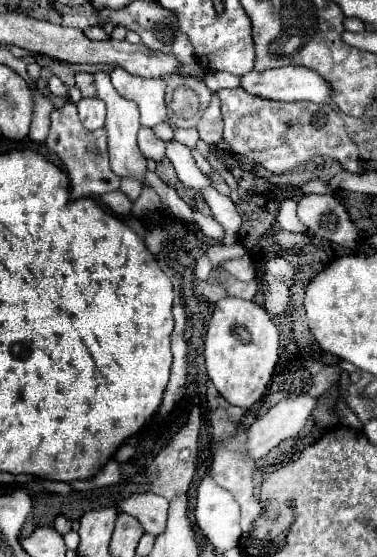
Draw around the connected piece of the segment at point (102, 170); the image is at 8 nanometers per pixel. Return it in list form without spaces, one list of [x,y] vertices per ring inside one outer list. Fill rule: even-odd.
[[[66,102],[64,106],[54,108],[50,120],[52,120],[52,124],[50,124],[50,134],[48,134],[46,146],[66,166],[74,198],[78,198],[78,196],[100,196],[104,192],[118,190],[120,178],[110,170],[106,130],[104,128],[86,130],[78,118],[78,110],[76,110],[74,102]]]

